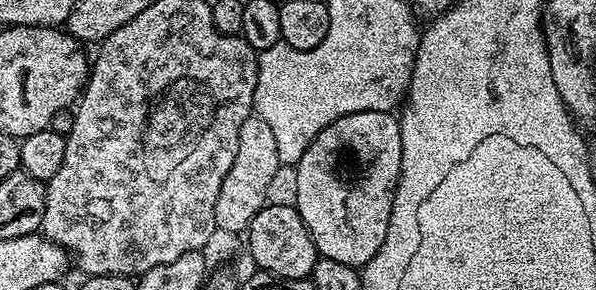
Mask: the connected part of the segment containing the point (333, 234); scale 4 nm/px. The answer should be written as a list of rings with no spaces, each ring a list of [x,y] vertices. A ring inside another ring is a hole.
[[[352,112],[340,116],[300,156],[298,165],[293,167],[294,198],[292,204],[300,212],[300,220],[308,228],[316,244],[319,255],[328,260],[340,260],[361,268],[380,252],[384,236],[388,236],[388,224],[392,216],[394,193],[398,187],[398,178],[402,175],[402,141],[400,140],[400,122],[393,113]]]

